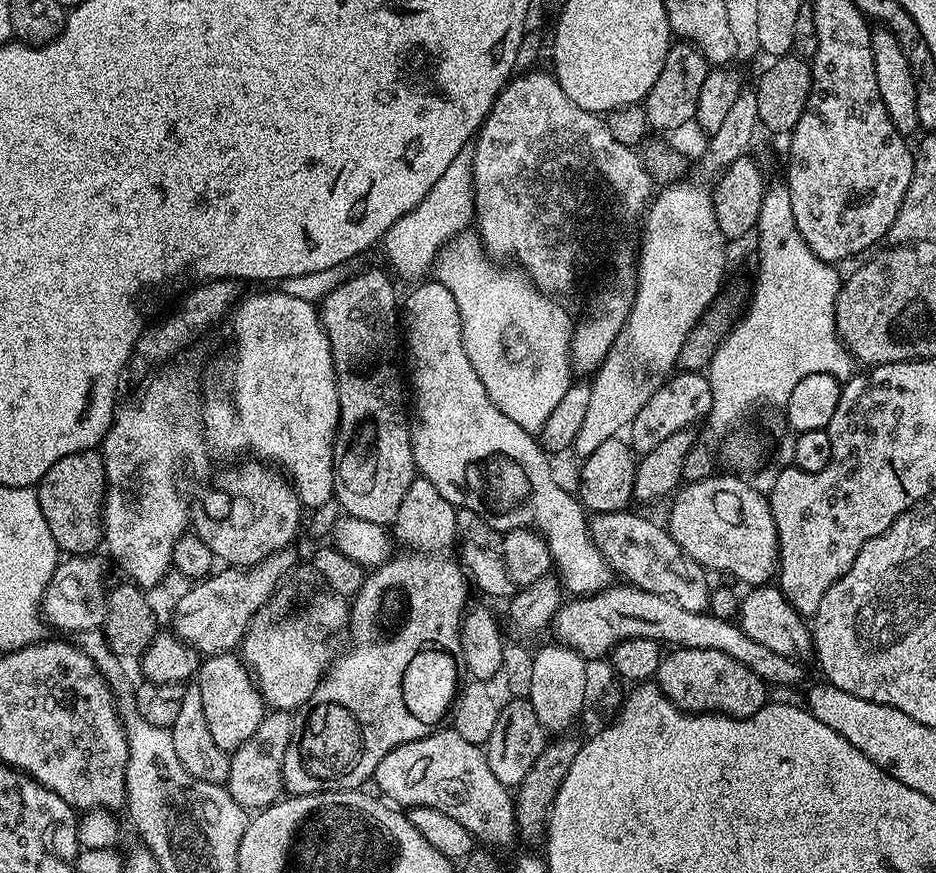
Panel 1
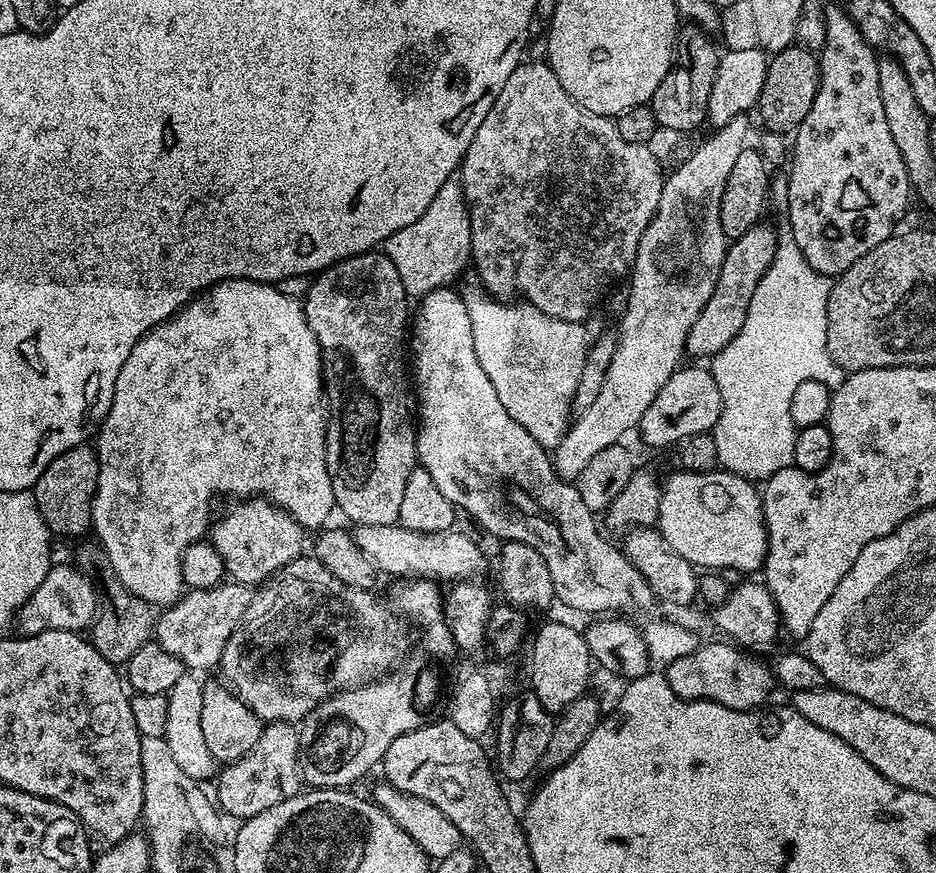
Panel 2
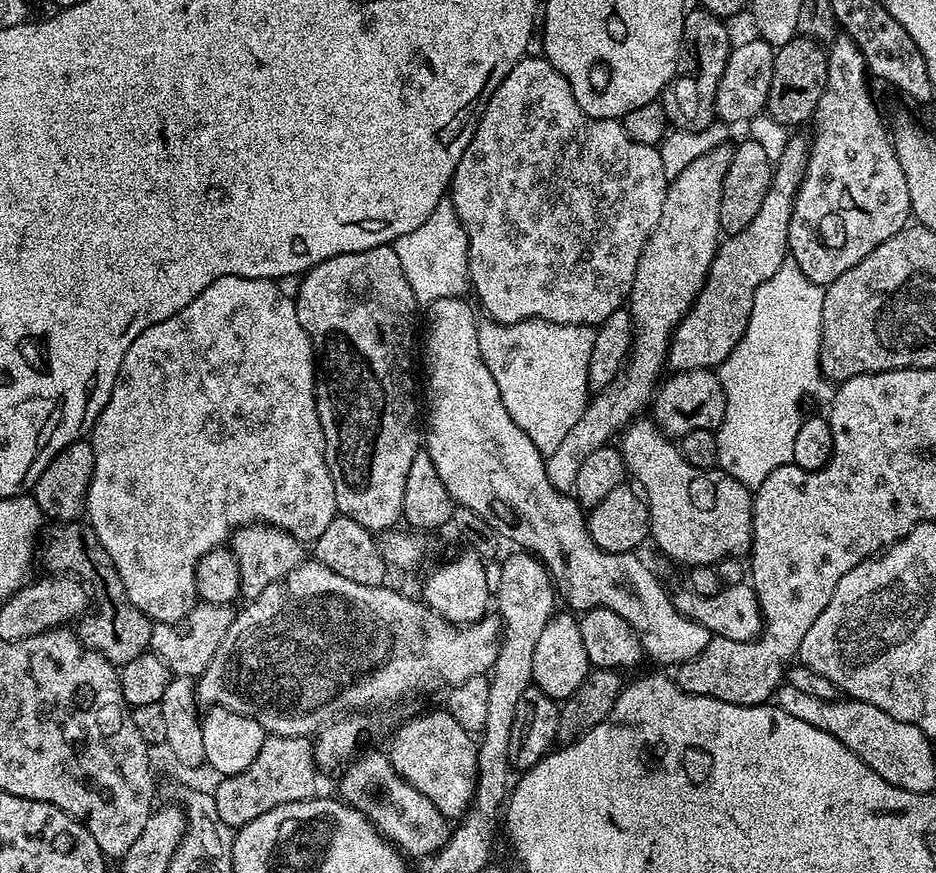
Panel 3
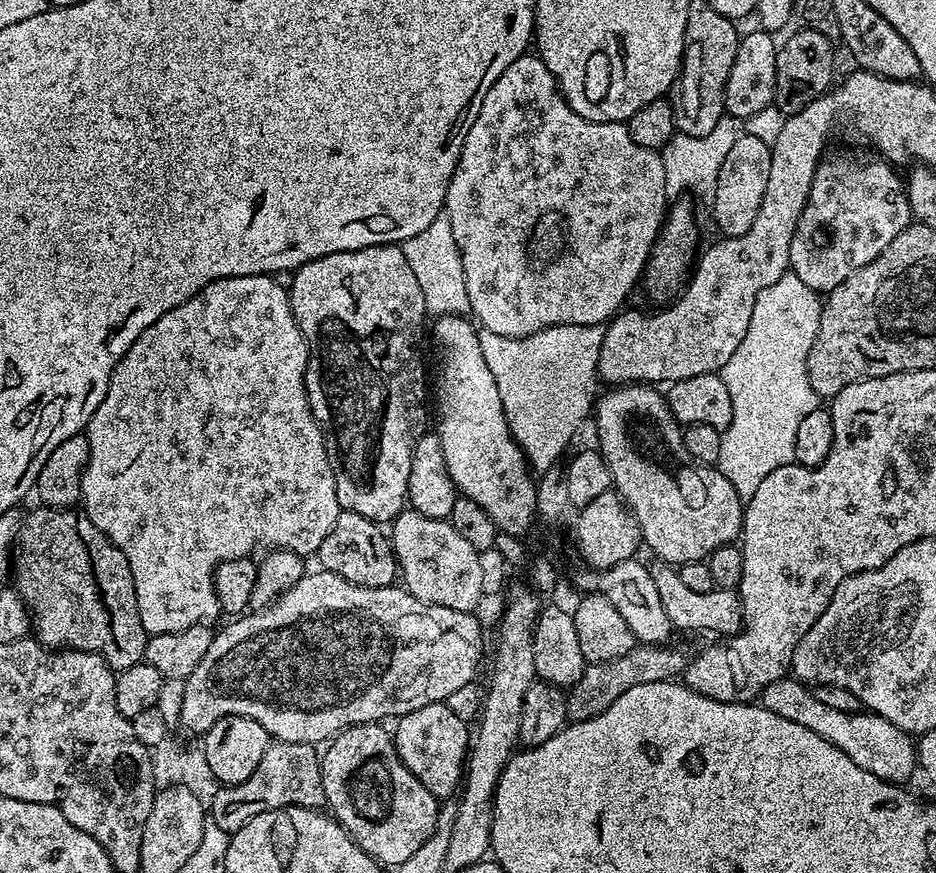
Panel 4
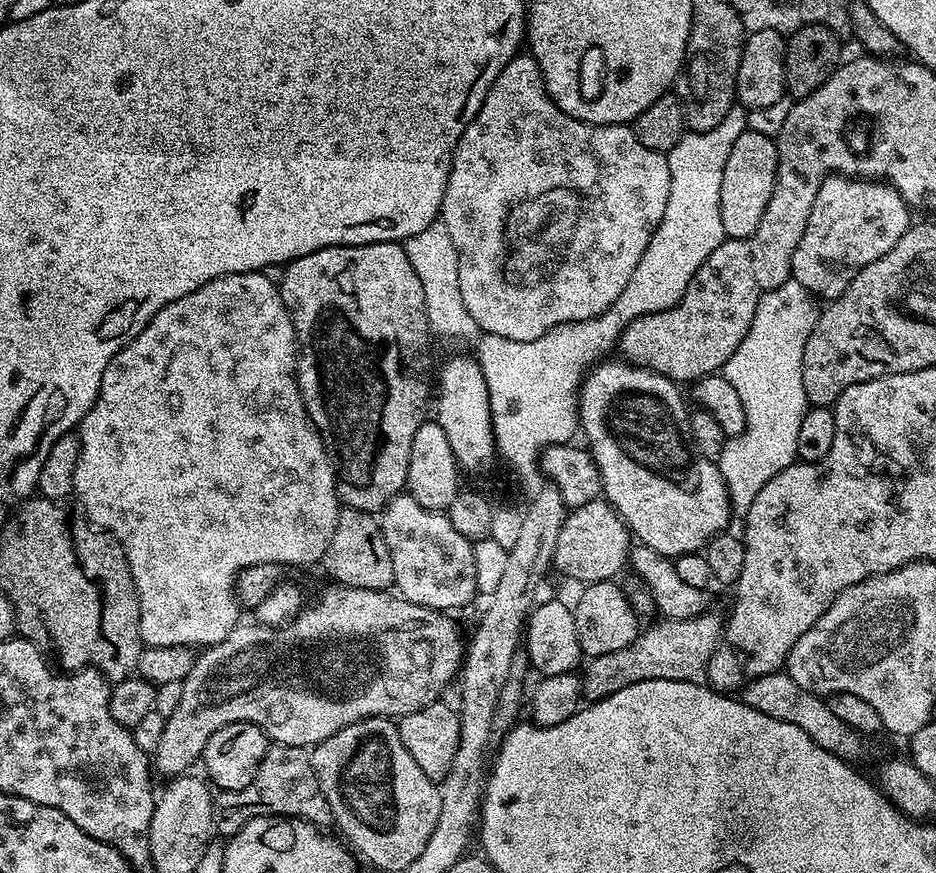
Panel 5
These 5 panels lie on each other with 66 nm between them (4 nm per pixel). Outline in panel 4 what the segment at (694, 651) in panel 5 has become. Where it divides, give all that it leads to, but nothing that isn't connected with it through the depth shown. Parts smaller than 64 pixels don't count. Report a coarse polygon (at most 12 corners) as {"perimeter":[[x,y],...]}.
{"perimeter":[[637,643],[585,663],[567,689],[568,720],[589,720],[642,682],[683,677],[671,643]]}

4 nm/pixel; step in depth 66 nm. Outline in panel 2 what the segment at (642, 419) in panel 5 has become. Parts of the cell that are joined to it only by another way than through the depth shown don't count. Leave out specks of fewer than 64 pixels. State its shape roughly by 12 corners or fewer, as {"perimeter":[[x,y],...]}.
{"perimeter":[[735,472],[663,477],[658,529],[700,570],[759,573],[762,496]]}

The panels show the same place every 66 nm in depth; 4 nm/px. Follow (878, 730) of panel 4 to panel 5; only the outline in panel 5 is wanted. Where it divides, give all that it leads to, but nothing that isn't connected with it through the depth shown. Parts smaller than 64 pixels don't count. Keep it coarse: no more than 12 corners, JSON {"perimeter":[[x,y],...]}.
{"perimeter":[[787,671],[749,680],[746,706],[856,762],[865,741]]}

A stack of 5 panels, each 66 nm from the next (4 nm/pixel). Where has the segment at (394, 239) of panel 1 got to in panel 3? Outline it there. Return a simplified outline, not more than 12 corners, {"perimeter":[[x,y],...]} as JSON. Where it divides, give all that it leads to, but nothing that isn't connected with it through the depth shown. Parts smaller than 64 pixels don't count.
{"perimeter":[[451,199],[394,242],[416,303],[470,288]]}

